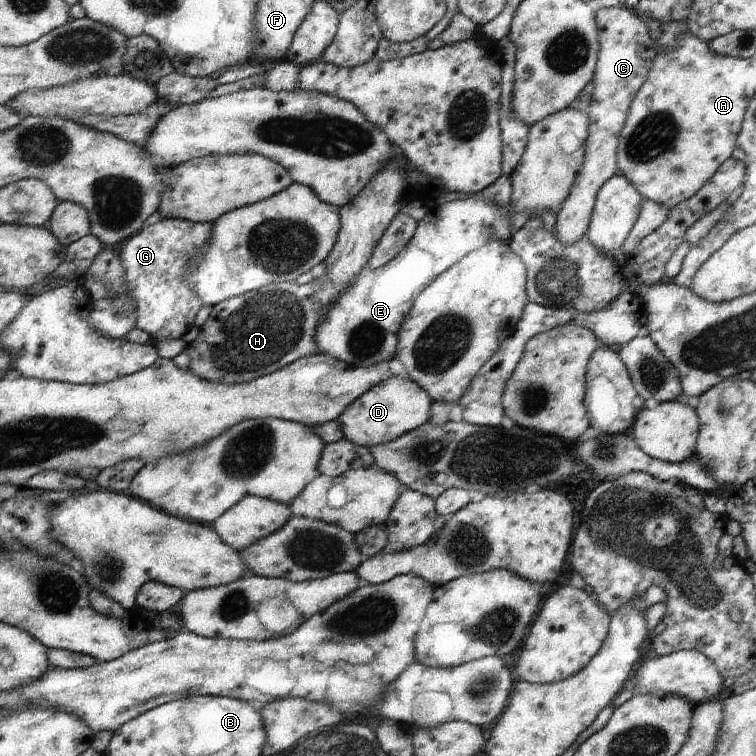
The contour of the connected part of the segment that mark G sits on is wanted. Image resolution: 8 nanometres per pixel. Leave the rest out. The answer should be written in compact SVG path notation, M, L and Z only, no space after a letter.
M164 218L144 227L124 242L120 250L126 268L126 294L136 306L136 328L150 334L153 342L182 338L204 306L202 298L190 288L190 272L204 260L212 236L211 223L196 223L182 218Z

